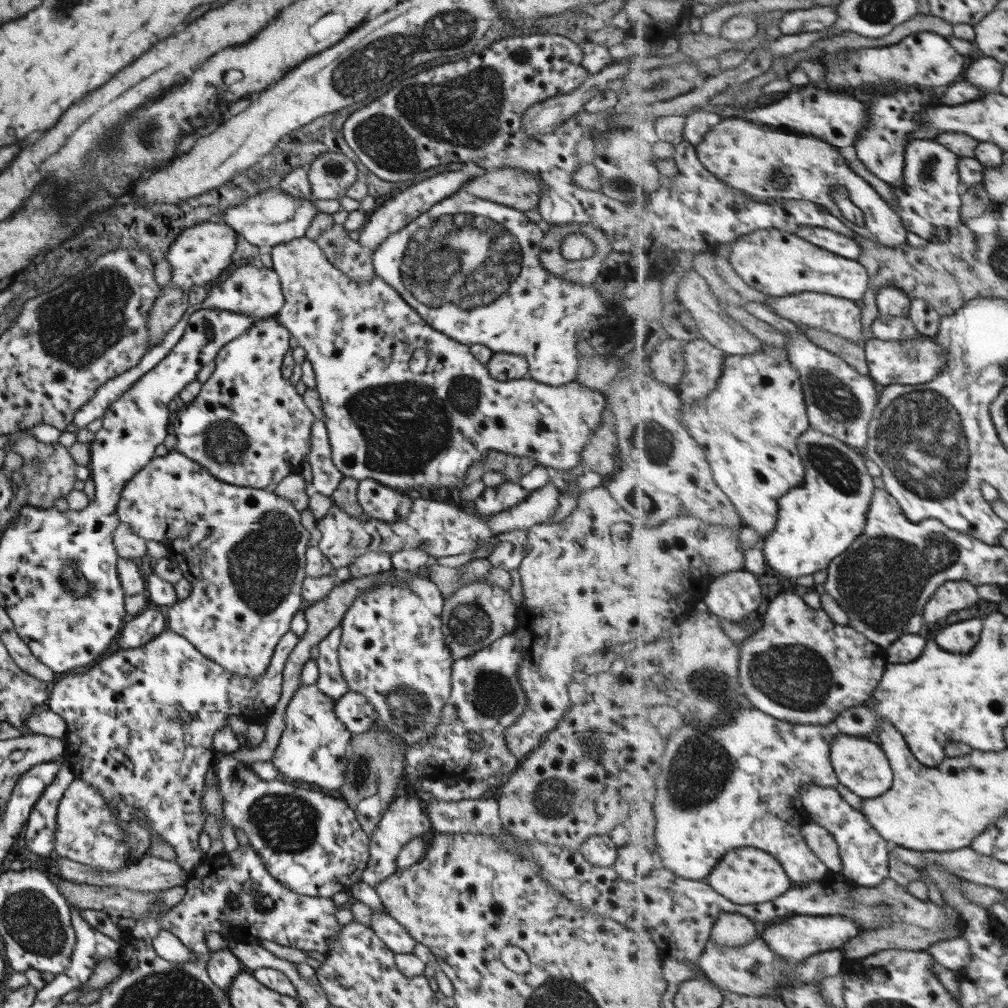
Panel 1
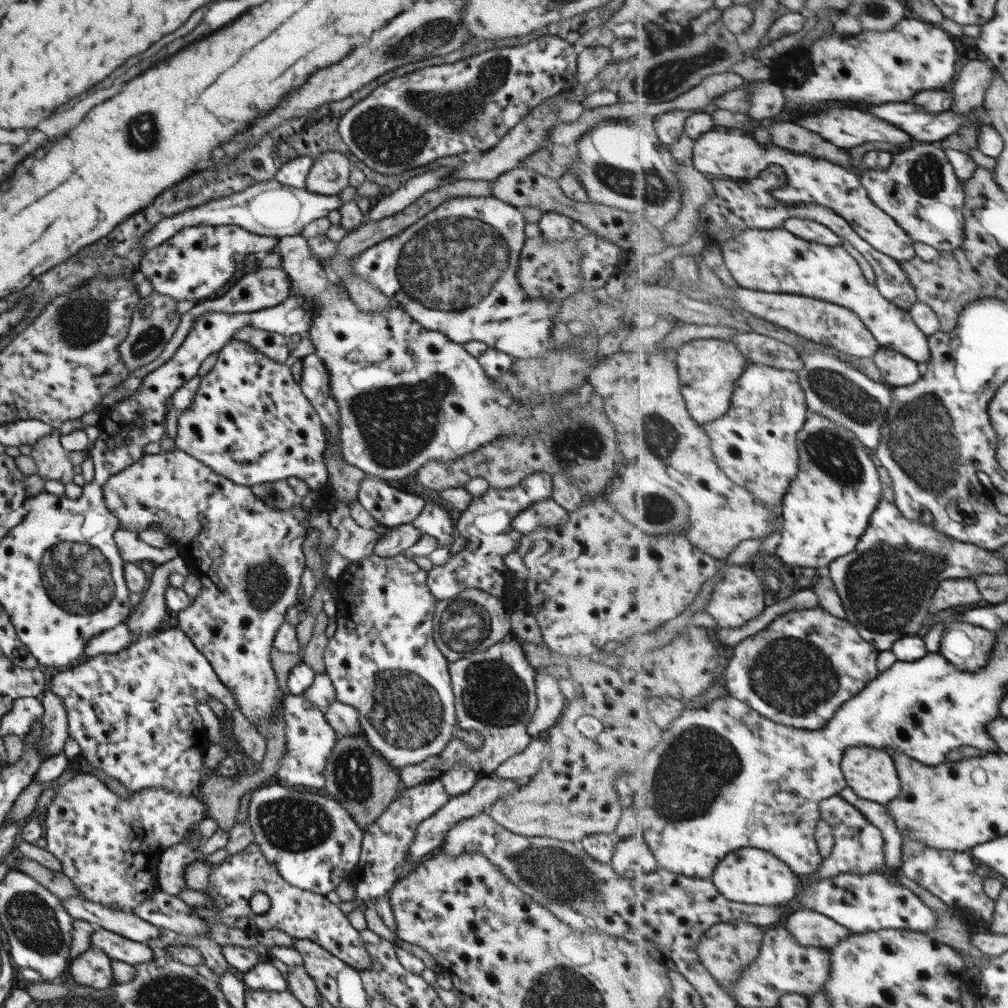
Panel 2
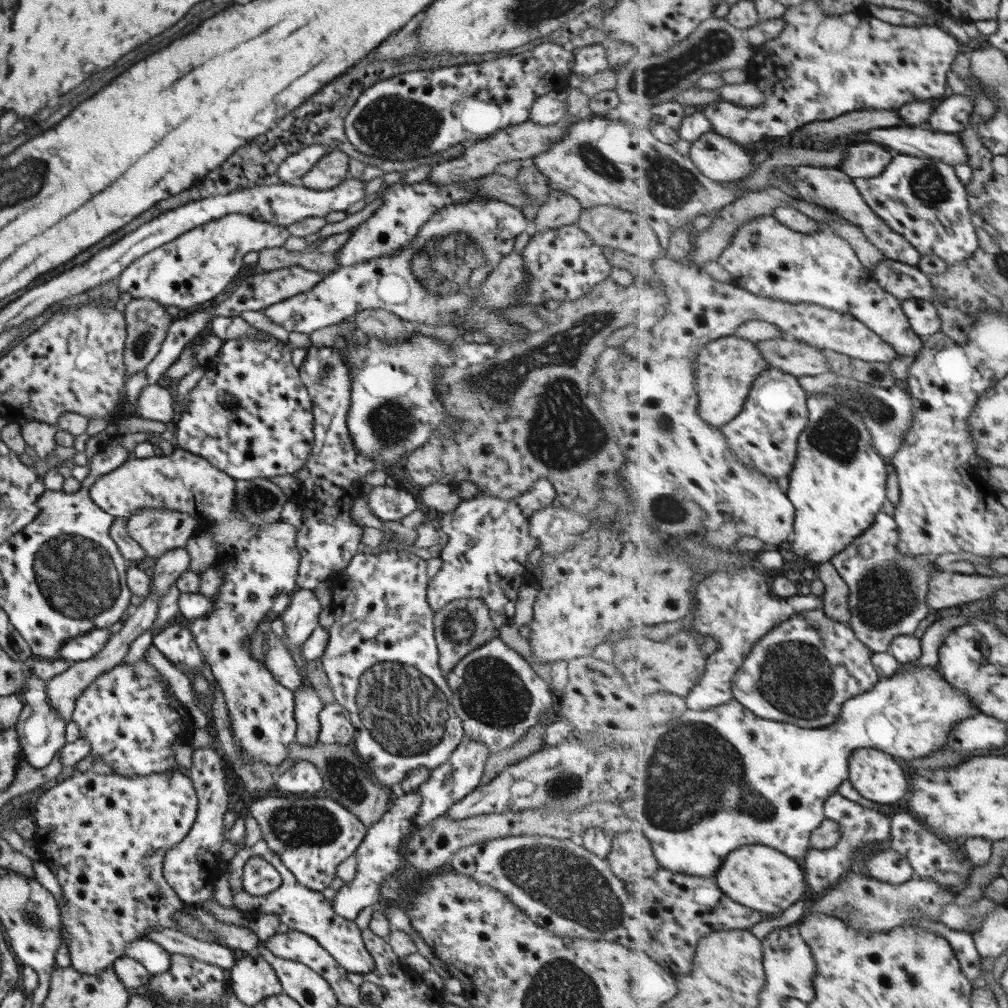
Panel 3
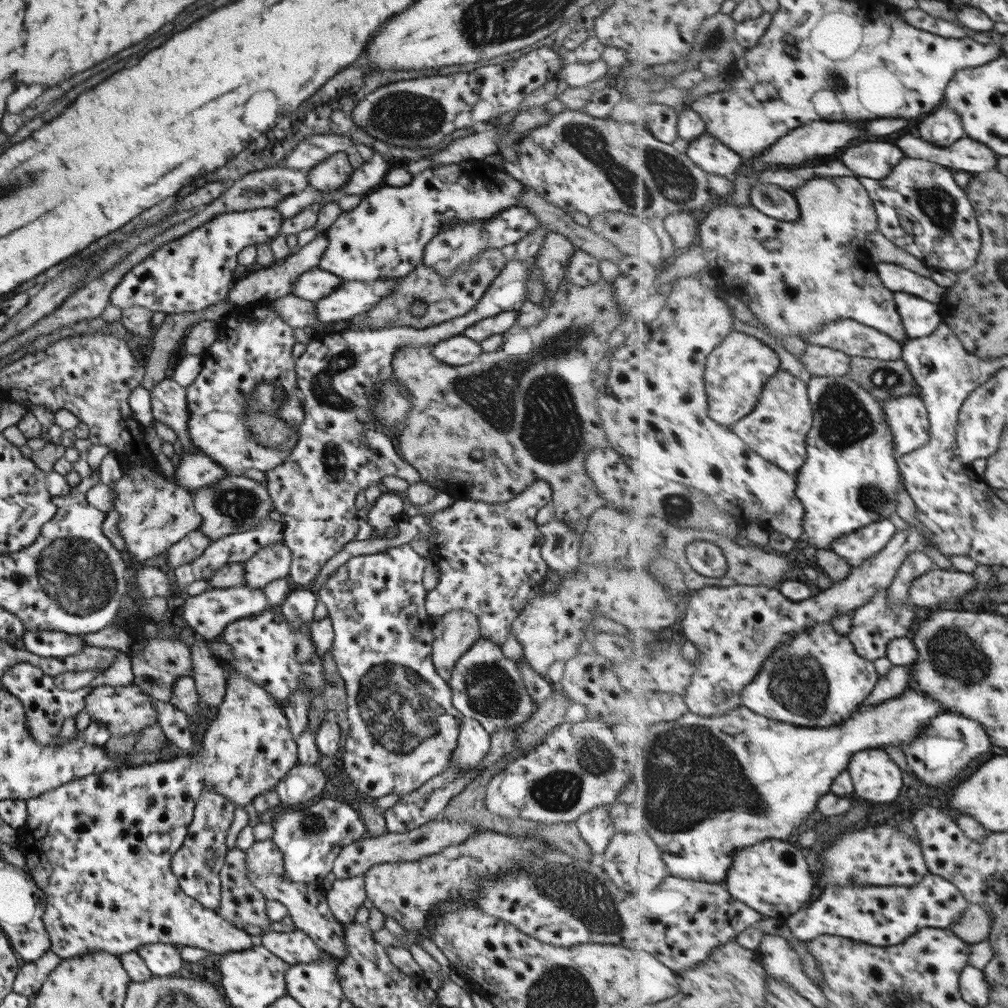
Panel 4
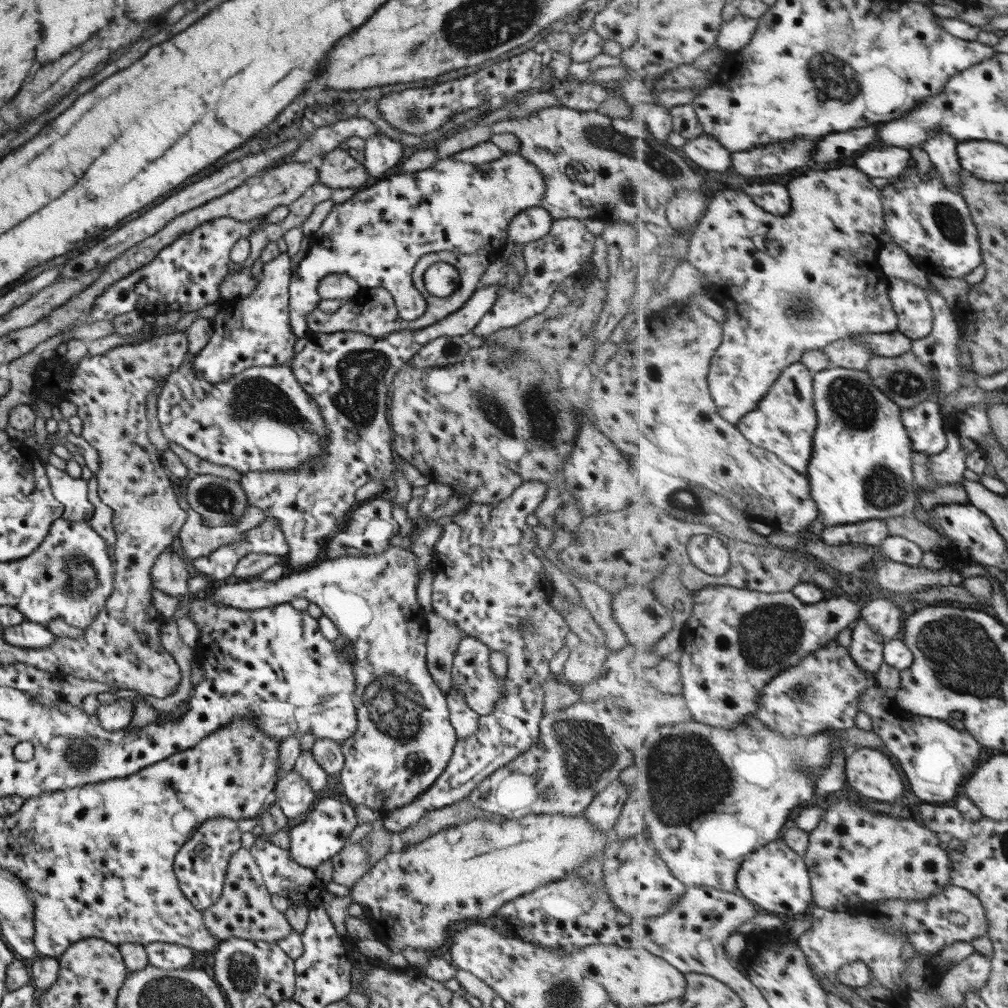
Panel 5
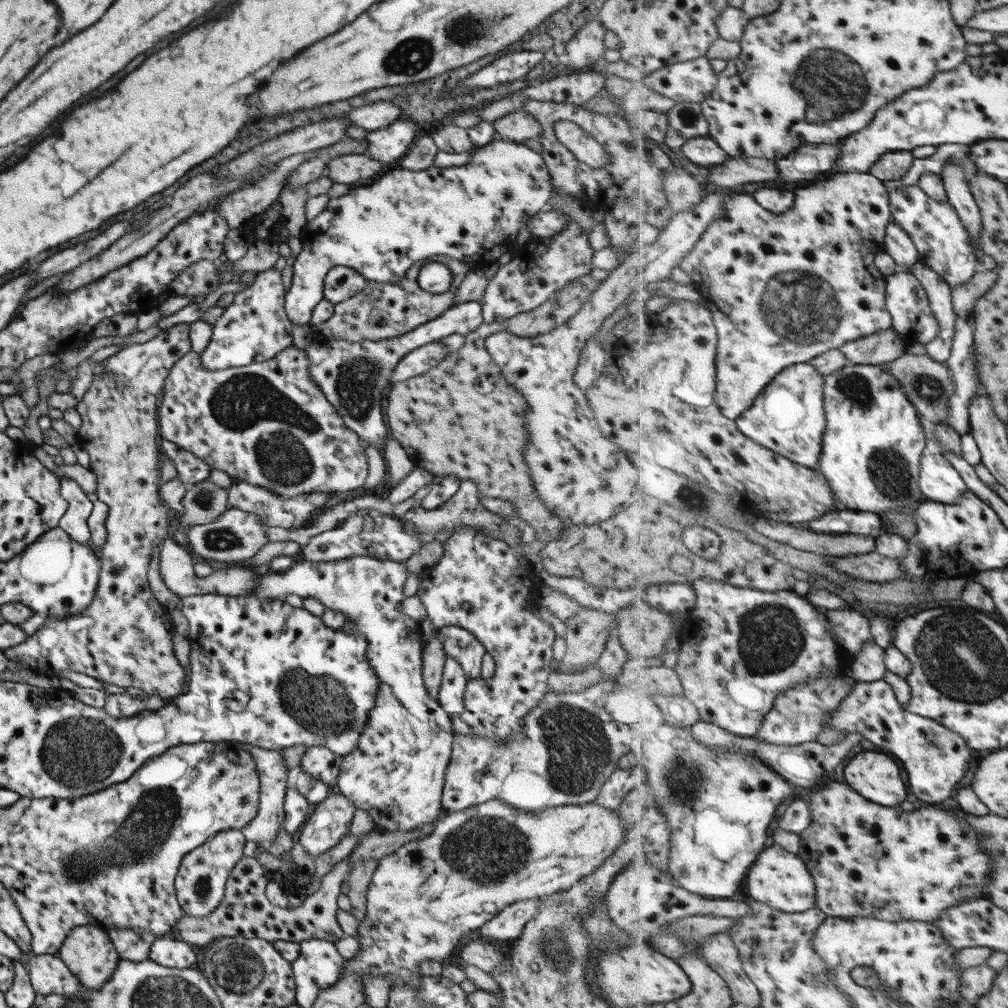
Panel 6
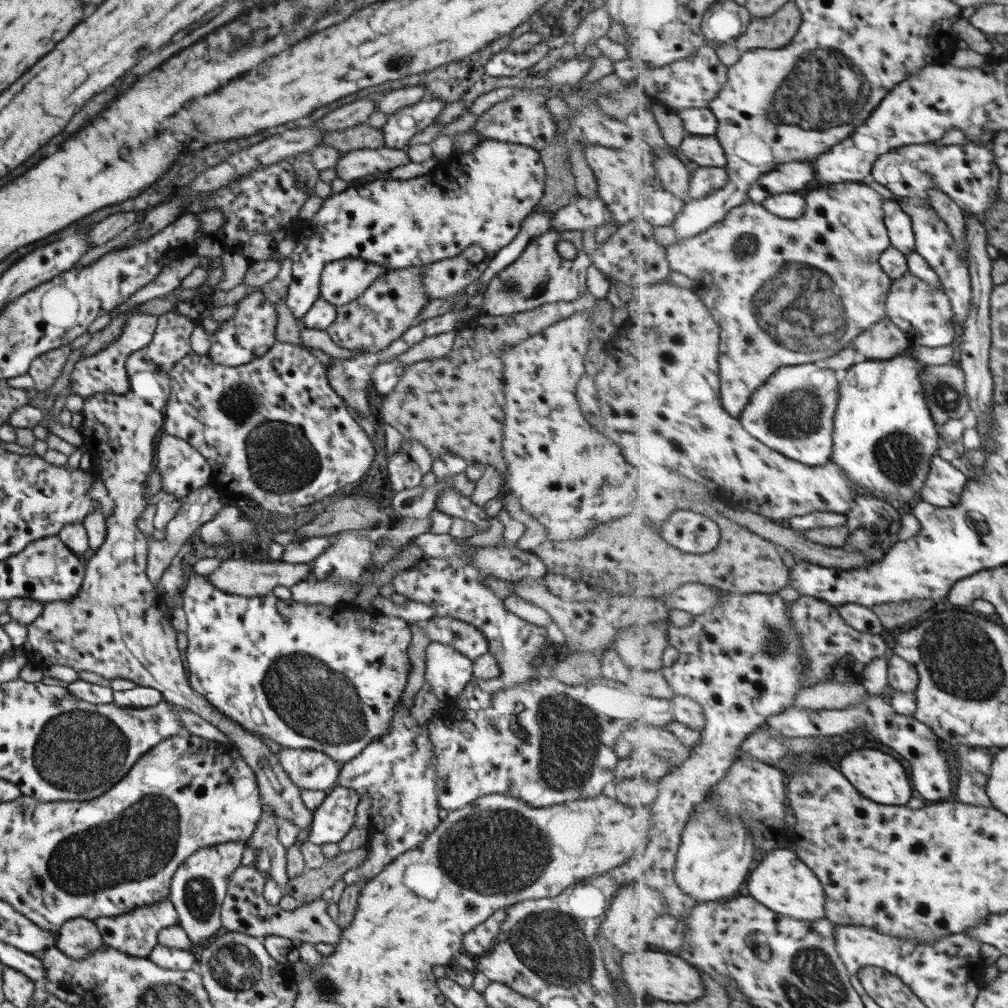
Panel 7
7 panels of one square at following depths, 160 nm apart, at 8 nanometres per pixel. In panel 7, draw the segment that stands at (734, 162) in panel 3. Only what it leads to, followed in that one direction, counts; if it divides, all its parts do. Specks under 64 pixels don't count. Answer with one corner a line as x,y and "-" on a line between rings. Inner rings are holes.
688,135
680,150
701,167
726,167
728,158
717,136

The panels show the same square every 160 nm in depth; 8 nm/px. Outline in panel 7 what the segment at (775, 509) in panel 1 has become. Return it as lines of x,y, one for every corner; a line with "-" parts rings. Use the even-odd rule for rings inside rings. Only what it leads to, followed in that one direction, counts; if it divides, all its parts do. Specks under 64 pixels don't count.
822,363
777,369
743,409
739,417
742,425
755,438
787,458
809,466
827,465
834,456
834,418
841,395
841,376

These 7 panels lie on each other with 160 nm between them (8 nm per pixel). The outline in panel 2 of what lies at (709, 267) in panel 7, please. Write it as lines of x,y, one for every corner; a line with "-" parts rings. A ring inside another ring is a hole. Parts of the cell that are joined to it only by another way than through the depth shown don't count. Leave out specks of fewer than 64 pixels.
751,228
721,246
726,266
741,287
777,294
800,294
819,298
854,310
877,342
920,364
931,358
930,338
914,321
910,311
885,298
862,272
856,258
842,246
807,242
783,228
-
698,339
676,350
674,357
678,362
682,378
682,393
686,398
691,416
697,422
713,422
728,413
736,384
748,367
748,356
738,350
733,342
725,339

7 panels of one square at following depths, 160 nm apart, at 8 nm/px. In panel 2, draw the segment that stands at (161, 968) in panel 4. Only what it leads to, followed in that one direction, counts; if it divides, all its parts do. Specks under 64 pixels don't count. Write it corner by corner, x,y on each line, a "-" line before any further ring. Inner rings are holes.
96,928
91,933
88,946
100,948
110,961
133,966
153,959
153,951
148,948
147,943
135,942
101,928

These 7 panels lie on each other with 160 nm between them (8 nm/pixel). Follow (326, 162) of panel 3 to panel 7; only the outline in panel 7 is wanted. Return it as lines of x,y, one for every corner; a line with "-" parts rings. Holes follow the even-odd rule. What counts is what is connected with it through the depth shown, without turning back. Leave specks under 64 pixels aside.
379,147
376,149
350,150
341,154
334,166
336,177
351,182
377,172
389,172
393,168
410,163
404,148

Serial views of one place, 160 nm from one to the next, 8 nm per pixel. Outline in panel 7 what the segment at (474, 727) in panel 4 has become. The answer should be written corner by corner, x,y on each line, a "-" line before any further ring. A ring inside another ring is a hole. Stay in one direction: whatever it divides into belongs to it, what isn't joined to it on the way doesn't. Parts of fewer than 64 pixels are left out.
429,641
425,647
423,681
431,687
437,701
446,704
449,700
453,701
454,698
458,698
463,688
471,683
472,678
472,662
466,656
449,645

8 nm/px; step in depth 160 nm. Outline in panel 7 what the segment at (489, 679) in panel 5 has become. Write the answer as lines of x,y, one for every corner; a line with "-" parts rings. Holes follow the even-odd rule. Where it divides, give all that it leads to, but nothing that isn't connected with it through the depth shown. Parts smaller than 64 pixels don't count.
433,616
414,624
422,628
429,640
451,646
471,662
488,652
487,639
479,629
468,622
451,617

